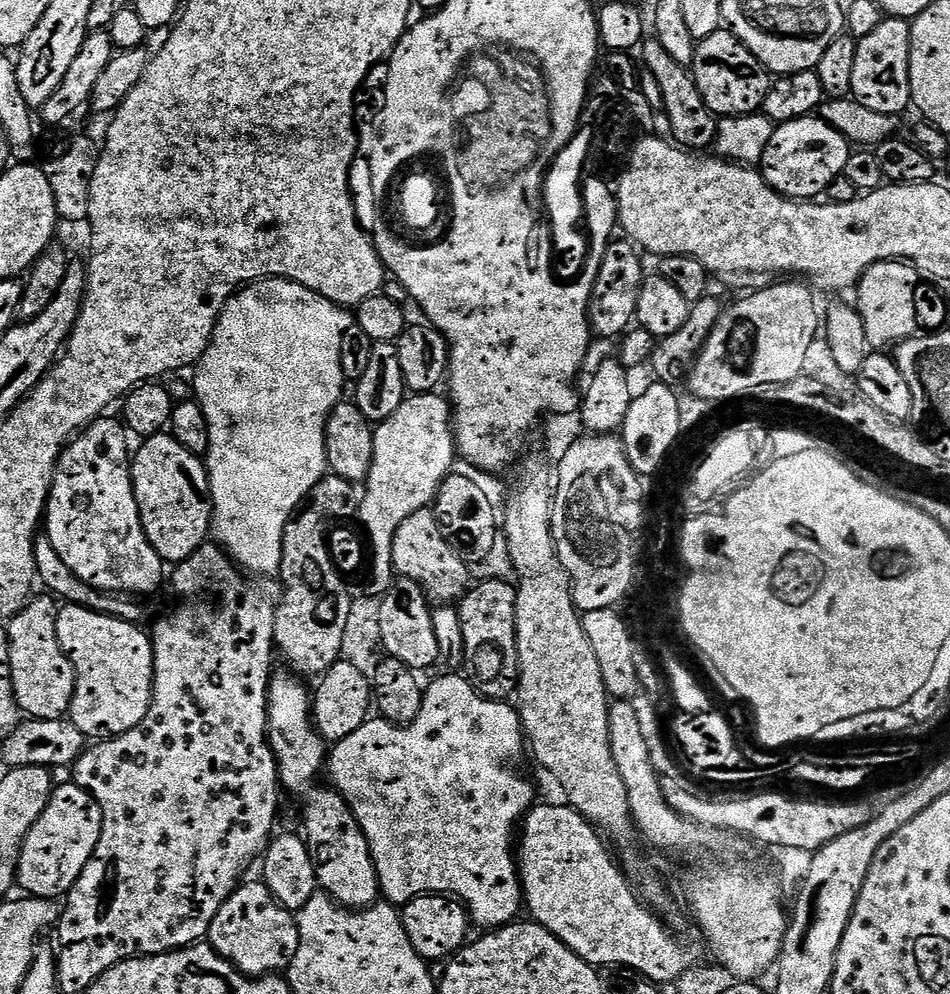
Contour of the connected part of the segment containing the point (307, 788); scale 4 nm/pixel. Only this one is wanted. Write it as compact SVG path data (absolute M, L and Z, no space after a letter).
M283 670L284 672L277 671L273 675L272 679L268 681L268 744L272 747L272 753L276 755L276 767L280 773L280 783L285 793L293 792L294 795L300 799L300 804L304 807L304 829L302 829L302 835L307 843L310 854L312 855L312 861L316 867L316 883L327 895L331 896L337 904L349 909L349 910L363 910L372 907L377 903L380 896L380 883L378 882L378 874L376 873L376 867L372 861L372 855L370 854L370 846L366 842L364 832L360 828L360 824L356 821L356 815L352 812L352 807L345 802L343 796L331 786L322 785L316 781L316 775L321 775L322 769L326 764L326 741L314 727L314 721L312 719L312 700L310 699L310 692L304 689L305 681L301 677L293 674L291 671Z

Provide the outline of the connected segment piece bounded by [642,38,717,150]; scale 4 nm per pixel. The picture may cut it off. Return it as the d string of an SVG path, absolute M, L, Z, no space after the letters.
M654 38L643 41L644 50L643 67L650 74L654 74L658 86L662 90L662 102L664 103L663 119L668 119L668 128L671 139L682 148L689 150L708 150L716 143L716 121L717 117L702 102L702 94L698 94L698 86L694 82L691 71L685 65L674 62L670 54Z

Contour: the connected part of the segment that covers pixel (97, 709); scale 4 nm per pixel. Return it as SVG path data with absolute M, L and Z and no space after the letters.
M64 604L58 614L58 642L76 671L70 719L86 738L121 736L142 718L152 701L154 656L149 633L131 620L119 620L77 604Z

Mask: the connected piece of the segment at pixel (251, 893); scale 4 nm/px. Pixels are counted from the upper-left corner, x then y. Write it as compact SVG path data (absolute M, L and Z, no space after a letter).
M259 879L241 883L226 898L214 922L210 922L206 940L241 974L253 978L283 973L294 962L300 945L295 915L282 907Z

